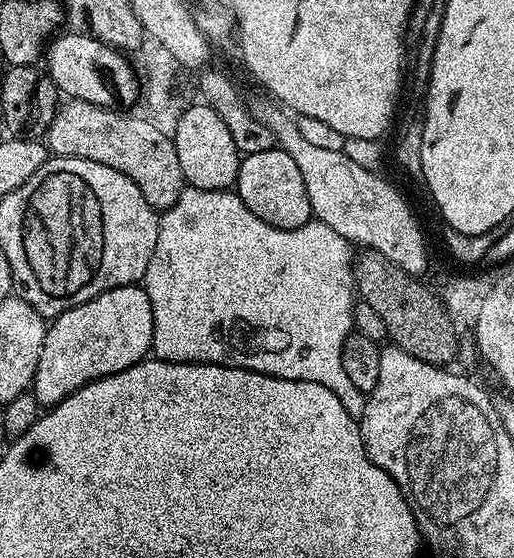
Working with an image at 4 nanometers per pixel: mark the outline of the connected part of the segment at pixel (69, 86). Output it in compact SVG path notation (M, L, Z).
M62 32L51 41L44 55L44 63L50 69L49 81L54 81L66 93L67 99L79 98L97 106L130 108L138 98L140 78L138 82L126 58L129 57L123 51L91 38L89 34Z

